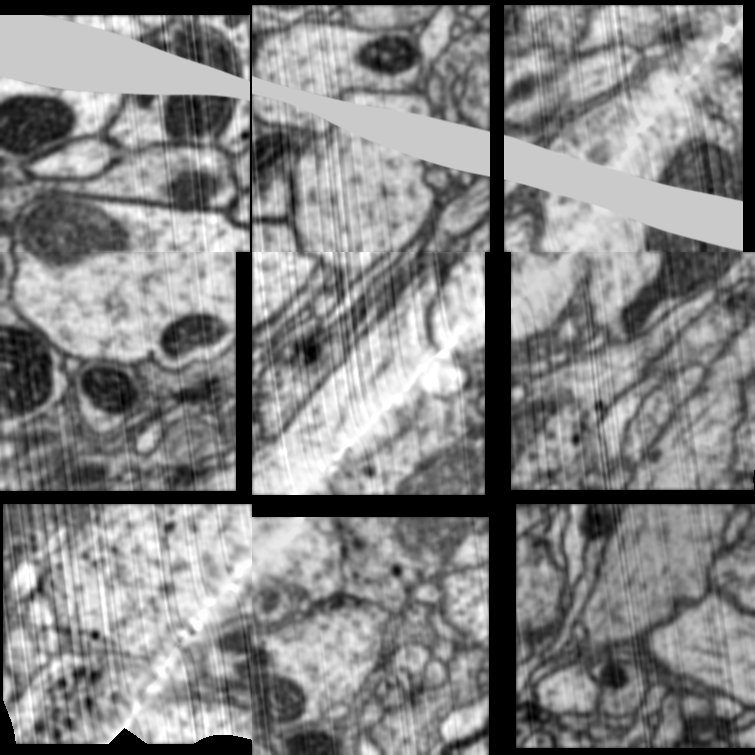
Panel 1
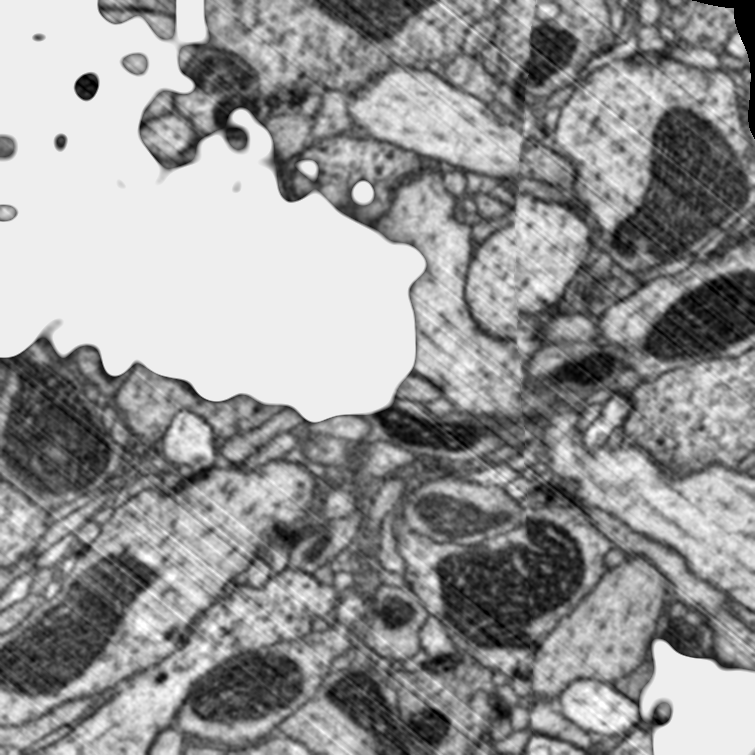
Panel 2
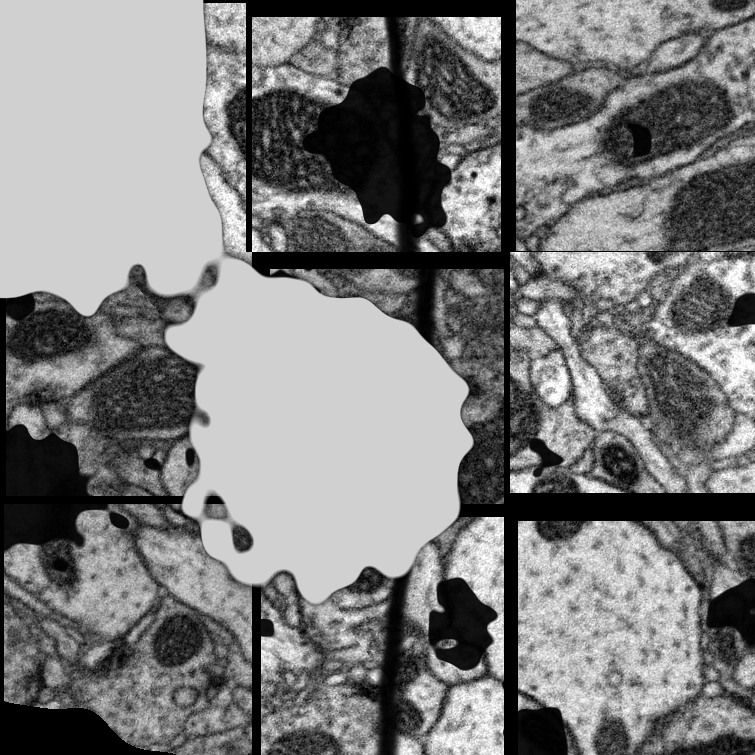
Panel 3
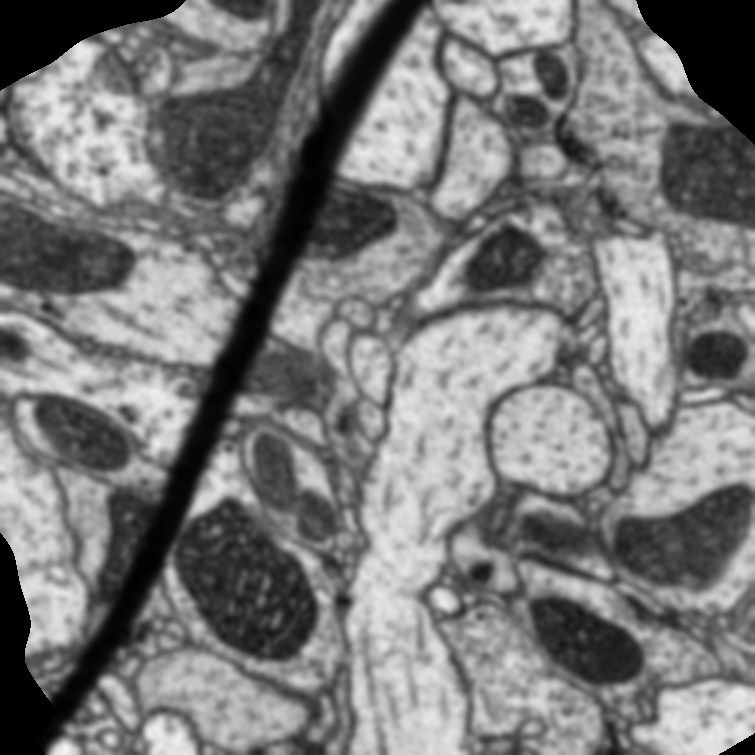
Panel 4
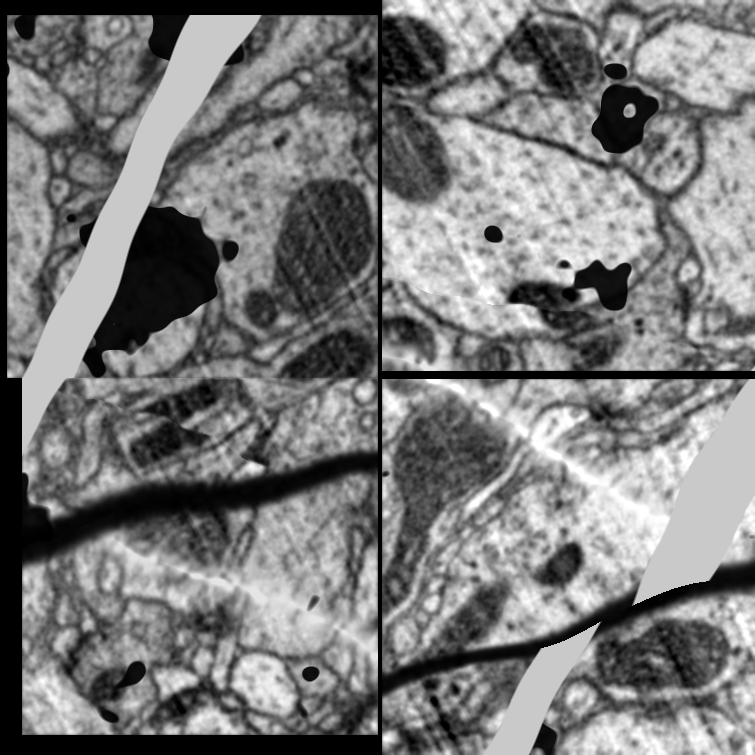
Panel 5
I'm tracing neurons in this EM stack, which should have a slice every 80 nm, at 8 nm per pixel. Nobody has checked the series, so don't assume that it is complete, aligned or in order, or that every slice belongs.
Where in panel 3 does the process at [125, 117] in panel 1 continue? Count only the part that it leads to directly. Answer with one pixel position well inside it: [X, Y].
[410, 698]

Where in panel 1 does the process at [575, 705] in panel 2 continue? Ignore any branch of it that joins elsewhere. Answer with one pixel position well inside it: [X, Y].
[567, 690]

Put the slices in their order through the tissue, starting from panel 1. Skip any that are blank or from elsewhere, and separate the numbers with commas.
1, 5, 2, 4, 3

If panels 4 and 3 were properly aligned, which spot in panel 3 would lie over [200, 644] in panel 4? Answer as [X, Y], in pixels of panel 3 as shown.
[296, 70]

